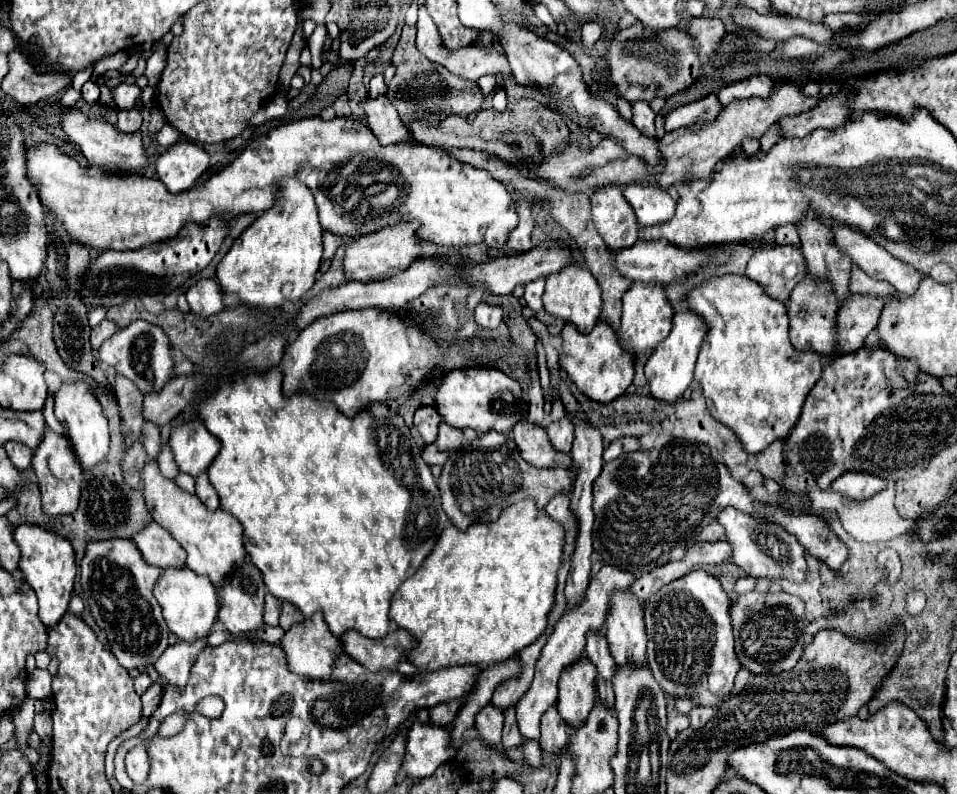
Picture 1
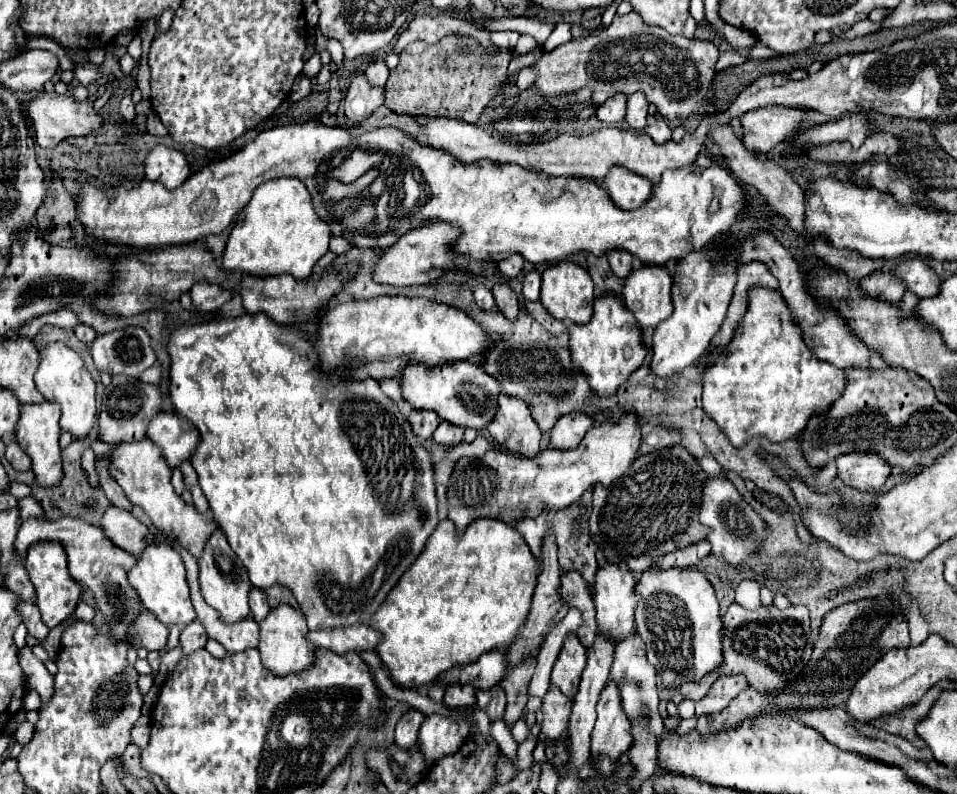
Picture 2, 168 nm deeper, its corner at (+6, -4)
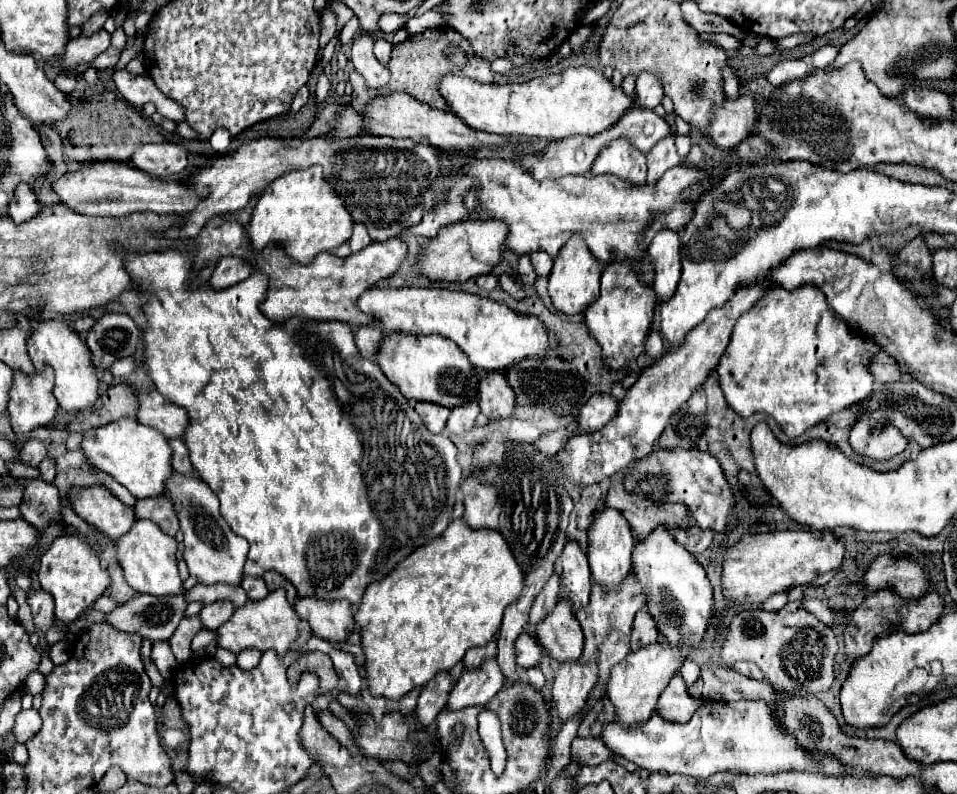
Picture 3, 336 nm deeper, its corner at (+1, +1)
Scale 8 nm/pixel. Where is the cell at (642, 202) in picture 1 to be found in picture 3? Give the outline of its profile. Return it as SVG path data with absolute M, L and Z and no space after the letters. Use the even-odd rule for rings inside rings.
M623 136L611 140L605 148L601 148L599 156L595 158L595 164L589 170L589 174L593 176L613 174L617 178L629 180L635 186L645 184L645 172L647 172L647 160L643 152L639 152Z

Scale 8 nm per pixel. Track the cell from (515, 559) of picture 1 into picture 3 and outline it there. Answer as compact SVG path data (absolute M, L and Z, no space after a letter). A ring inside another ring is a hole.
M453 520L447 526L447 532L443 532L443 536L439 536L439 540L431 540L429 544L425 544L423 548L417 548L411 556L407 556L407 560L399 562L395 566L395 572L387 574L387 578L383 578L381 582L373 582L369 584L369 588L363 594L363 600L357 608L357 612L353 614L355 624L361 628L361 648L365 652L365 664L367 664L367 684L369 684L369 692L371 696L379 698L391 698L391 700L399 700L401 696L405 696L407 692L411 692L417 686L425 686L429 680L433 680L441 670L449 670L453 668L469 648L473 646L481 646L487 644L497 630L501 628L501 618L503 618L503 610L507 608L507 604L511 604L511 600L515 600L515 596L519 596L523 588L523 572L519 568L519 564L515 562L515 558L511 556L511 550L507 548L507 542L503 540L503 536L499 536L499 532L479 532L473 530L465 524L465 520Z

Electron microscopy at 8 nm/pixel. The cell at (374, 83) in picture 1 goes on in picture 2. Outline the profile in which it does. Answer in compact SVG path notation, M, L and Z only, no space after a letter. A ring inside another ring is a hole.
M378 61L378 63L370 63L368 65L368 69L366 69L366 79L368 79L368 83L370 85L374 85L374 87L384 87L386 85L386 79L388 79L388 67L382 63L382 61Z

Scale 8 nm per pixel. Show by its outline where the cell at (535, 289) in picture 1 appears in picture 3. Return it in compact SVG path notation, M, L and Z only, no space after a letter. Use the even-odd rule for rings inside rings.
M537 250L537 252L531 252L529 258L531 258L531 264L535 266L539 276L549 276L549 272L553 268L553 258L547 256L547 252L539 252Z

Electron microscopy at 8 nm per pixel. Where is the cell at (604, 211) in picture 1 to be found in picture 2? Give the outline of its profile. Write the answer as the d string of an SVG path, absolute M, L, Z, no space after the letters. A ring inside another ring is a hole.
M612 249L608 251L608 263L612 267L612 271L618 277L626 277L630 271L630 263L632 263L632 255L624 249Z

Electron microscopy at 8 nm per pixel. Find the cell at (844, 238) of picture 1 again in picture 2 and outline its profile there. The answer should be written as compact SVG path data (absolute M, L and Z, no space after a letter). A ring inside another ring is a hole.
M912 259L910 267L896 267L892 271L892 275L896 279L900 279L902 283L906 283L906 289L912 291L916 297L932 297L934 293L938 293L938 285L940 285L940 277L928 267L924 265L920 259Z

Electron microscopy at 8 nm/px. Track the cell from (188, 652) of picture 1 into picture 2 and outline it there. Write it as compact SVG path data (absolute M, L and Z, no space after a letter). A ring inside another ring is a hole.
M198 621L186 625L186 629L180 633L180 643L178 643L180 649L182 649L182 657L184 659L192 657L194 651L198 651L206 645L206 641L208 641L208 635Z

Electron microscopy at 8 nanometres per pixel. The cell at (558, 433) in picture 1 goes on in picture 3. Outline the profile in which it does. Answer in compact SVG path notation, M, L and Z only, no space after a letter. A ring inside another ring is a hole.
M593 394L591 400L583 406L583 412L579 414L577 424L585 432L597 432L607 422L611 422L617 412L619 412L619 400L615 400L609 394Z

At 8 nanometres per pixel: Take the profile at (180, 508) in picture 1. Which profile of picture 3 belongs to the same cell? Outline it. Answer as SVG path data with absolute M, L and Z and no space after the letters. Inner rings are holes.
M123 416L115 422L109 422L107 426L83 434L81 452L85 454L87 462L93 468L115 478L133 496L137 498L165 496L165 480L171 476L173 468L171 468L171 448L167 444L167 438L159 430L145 426L135 418Z

